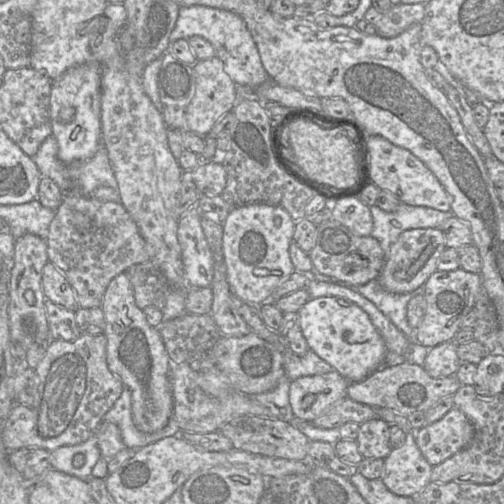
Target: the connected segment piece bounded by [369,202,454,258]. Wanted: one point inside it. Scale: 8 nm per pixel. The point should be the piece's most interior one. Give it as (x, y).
(387, 226)

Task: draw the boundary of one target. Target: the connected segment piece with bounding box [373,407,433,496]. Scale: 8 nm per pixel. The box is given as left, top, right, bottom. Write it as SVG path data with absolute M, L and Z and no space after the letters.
M373 407L377 418L395 425L406 433L404 443L393 448L384 458L384 472L380 479L385 486L399 496L413 496L431 482L432 467L415 441L416 430L407 418L389 408Z

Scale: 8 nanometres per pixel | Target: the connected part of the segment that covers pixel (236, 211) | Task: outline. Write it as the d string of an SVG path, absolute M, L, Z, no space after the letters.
M251 203L232 207L223 223L223 258L231 293L257 305L269 301L274 289L293 271L289 246L295 222L281 206Z

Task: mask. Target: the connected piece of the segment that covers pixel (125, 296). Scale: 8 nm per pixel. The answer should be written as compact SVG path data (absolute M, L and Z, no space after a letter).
M126 273L118 274L108 285L101 305L106 326L106 361L110 371L131 392L131 412L135 427L145 433L164 428L173 413L171 359L157 327L151 326L134 299Z

